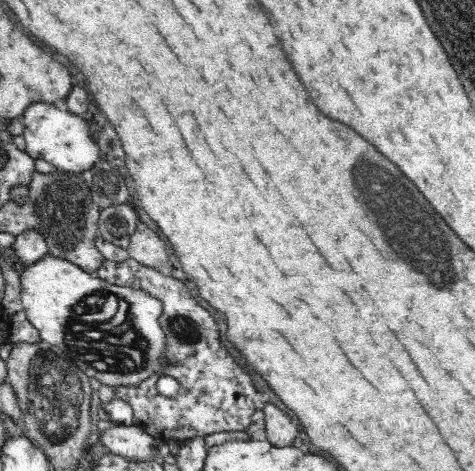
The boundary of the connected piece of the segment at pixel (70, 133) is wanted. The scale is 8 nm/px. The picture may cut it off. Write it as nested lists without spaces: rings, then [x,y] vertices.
[[[44,102],[30,104],[19,120],[24,125],[24,130],[22,130],[26,143],[24,151],[33,159],[42,158],[56,169],[74,173],[86,172],[94,164],[101,163],[98,145],[93,139],[86,121],[81,115],[64,110],[61,104]]]

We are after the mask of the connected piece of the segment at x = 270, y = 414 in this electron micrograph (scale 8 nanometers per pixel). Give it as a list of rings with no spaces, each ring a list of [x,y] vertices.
[[[272,402],[265,403],[262,411],[265,414],[266,439],[278,448],[293,446],[294,438],[299,434],[292,420]]]

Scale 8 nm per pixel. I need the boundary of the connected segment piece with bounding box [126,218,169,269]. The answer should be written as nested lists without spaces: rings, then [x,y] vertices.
[[[139,218],[135,230],[126,249],[129,259],[152,269],[157,263],[166,263],[169,260],[166,244]]]

